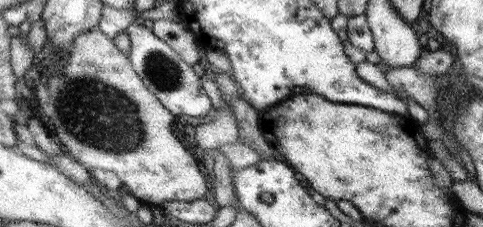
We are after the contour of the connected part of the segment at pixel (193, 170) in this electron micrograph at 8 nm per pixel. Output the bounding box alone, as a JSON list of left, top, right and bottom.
[39,27,207,206]

